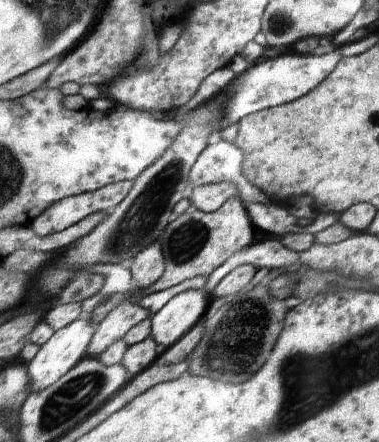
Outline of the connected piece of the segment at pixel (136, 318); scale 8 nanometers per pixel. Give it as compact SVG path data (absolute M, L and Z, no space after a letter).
M134 302L119 303L97 324L97 331L91 338L87 356L97 358L109 345L124 339L127 331L149 318L149 309Z

